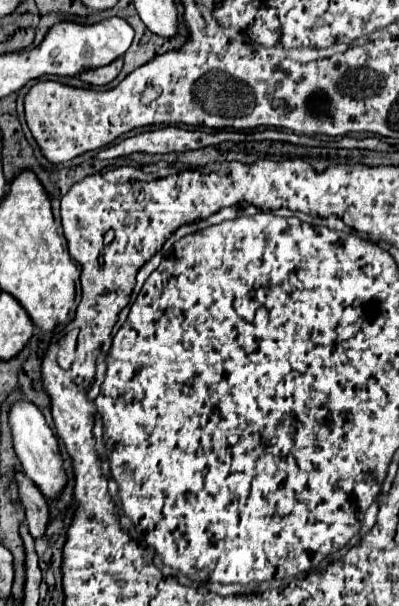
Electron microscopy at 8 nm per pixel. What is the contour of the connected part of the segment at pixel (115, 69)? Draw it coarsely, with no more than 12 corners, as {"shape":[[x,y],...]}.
{"shape":[[122,58],[86,70],[80,80],[92,86],[110,84],[122,70]]}

